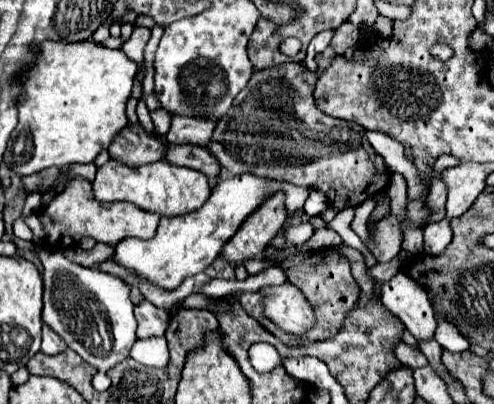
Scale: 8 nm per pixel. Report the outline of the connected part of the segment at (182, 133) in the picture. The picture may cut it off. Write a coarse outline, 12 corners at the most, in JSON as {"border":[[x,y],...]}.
{"border":[[173,117],[169,143],[207,147],[215,123]]}

